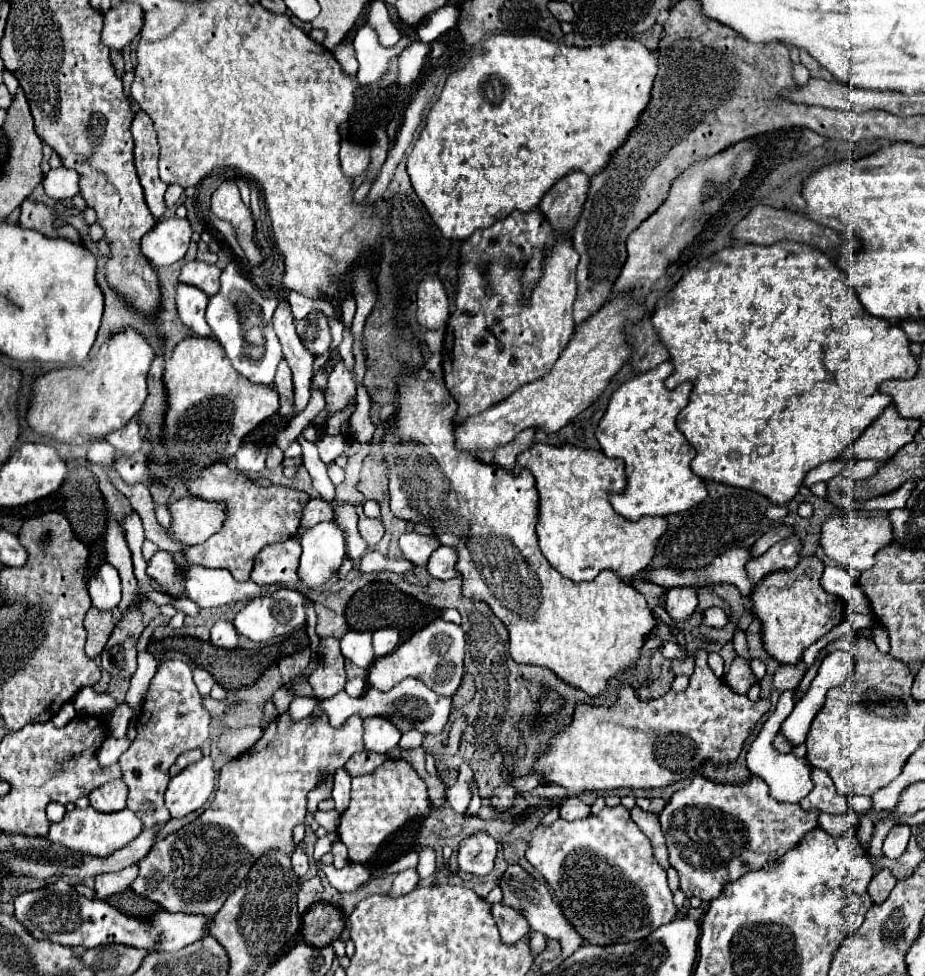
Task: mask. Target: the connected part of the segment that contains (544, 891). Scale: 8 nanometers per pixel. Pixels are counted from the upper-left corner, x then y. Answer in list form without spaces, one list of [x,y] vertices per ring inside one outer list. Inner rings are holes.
[[[509,865],[509,869],[503,873],[503,877],[499,881],[499,887],[503,891],[503,901],[501,901],[503,905],[519,909],[527,917],[527,921],[533,925],[535,931],[543,933],[549,939],[559,939],[561,941],[561,947],[563,947],[563,955],[561,957],[563,959],[573,955],[579,949],[583,939],[575,933],[575,929],[571,929],[569,921],[563,917],[561,907],[555,903],[555,899],[549,893],[549,889],[545,885],[537,883],[537,881],[535,881],[535,887],[533,887],[533,877],[527,871],[523,871],[519,865]]]

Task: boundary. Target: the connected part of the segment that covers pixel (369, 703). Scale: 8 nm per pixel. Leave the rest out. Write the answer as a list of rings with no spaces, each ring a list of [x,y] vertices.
[[[407,677],[403,679],[399,685],[391,687],[387,693],[379,691],[379,689],[367,689],[365,695],[361,695],[359,699],[353,699],[347,695],[347,691],[339,691],[337,695],[333,695],[331,699],[323,701],[325,713],[329,715],[331,725],[341,725],[347,717],[351,715],[361,715],[361,717],[385,717],[389,719],[401,733],[407,733],[411,729],[417,729],[423,735],[437,735],[443,731],[449,713],[451,713],[451,699],[449,697],[441,697],[435,691],[427,689],[427,685],[415,677]]]

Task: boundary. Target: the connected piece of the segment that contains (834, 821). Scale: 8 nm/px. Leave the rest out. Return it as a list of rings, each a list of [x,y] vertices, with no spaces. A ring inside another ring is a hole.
[[[821,813],[819,815],[819,827],[827,829],[827,833],[839,837],[843,833],[851,833],[855,835],[859,823],[859,815],[857,813],[847,813],[847,815],[831,815],[831,813]]]

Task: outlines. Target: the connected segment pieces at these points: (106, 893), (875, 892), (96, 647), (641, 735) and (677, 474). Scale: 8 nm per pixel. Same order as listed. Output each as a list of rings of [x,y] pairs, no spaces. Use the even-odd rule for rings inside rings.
[[[133,863],[121,871],[115,873],[101,873],[99,877],[95,877],[95,893],[97,899],[105,899],[117,893],[125,893],[131,889],[131,883],[137,879],[139,875],[139,865]]]
[[[879,869],[873,879],[871,879],[871,885],[869,885],[869,895],[875,903],[881,903],[887,899],[887,895],[891,893],[891,889],[895,887],[895,877],[891,873],[891,869]]]
[[[91,607],[87,611],[85,617],[85,631],[87,631],[87,645],[85,645],[85,653],[95,659],[101,655],[107,639],[111,637],[111,631],[115,629],[115,625],[119,623],[121,613],[119,609],[113,609],[111,613],[103,613],[95,607]]]
[[[699,647],[697,651],[693,651],[693,659],[695,659],[695,663],[701,663],[701,667],[695,667],[695,673],[691,675],[691,683],[689,683],[689,687],[687,687],[683,693],[671,693],[671,691],[669,691],[669,693],[665,693],[665,695],[659,697],[659,699],[641,699],[641,697],[635,695],[635,689],[633,689],[629,683],[621,683],[619,689],[617,689],[617,701],[615,701],[615,705],[599,705],[599,707],[595,707],[595,705],[577,703],[571,723],[565,725],[563,729],[555,731],[555,735],[551,737],[549,745],[545,747],[545,751],[537,755],[537,761],[535,761],[533,771],[531,771],[529,775],[525,775],[523,779],[529,779],[533,787],[543,785],[543,783],[555,783],[555,785],[563,785],[563,787],[571,789],[573,793],[581,793],[581,791],[585,791],[585,789],[599,791],[599,789],[619,789],[619,787],[653,789],[653,787],[667,787],[667,785],[671,785],[671,783],[677,783],[677,781],[681,781],[681,779],[687,779],[687,777],[689,777],[689,771],[697,771],[697,769],[699,769],[703,763],[707,763],[707,761],[713,761],[715,765],[719,765],[719,763],[727,763],[727,761],[737,759],[737,755],[739,755],[739,751],[741,751],[741,745],[743,745],[743,741],[747,739],[751,727],[759,721],[759,717],[761,717],[763,713],[767,713],[767,709],[771,707],[771,703],[769,703],[769,699],[759,699],[757,703],[751,703],[747,695],[739,695],[739,693],[735,693],[733,689],[729,689],[727,683],[725,683],[723,679],[715,677],[715,673],[709,669],[709,665],[707,665],[707,653],[705,653],[703,647]]]
[[[665,361],[663,365],[623,383],[611,395],[609,407],[595,431],[601,451],[607,457],[619,457],[625,461],[627,485],[621,493],[611,493],[609,501],[613,509],[629,521],[639,521],[643,515],[667,517],[669,513],[691,509],[691,505],[697,505],[707,497],[703,479],[699,479],[689,467],[695,449],[675,425],[679,411],[689,401],[691,385],[679,385],[673,391],[665,389],[663,381],[671,371],[671,361]]]

